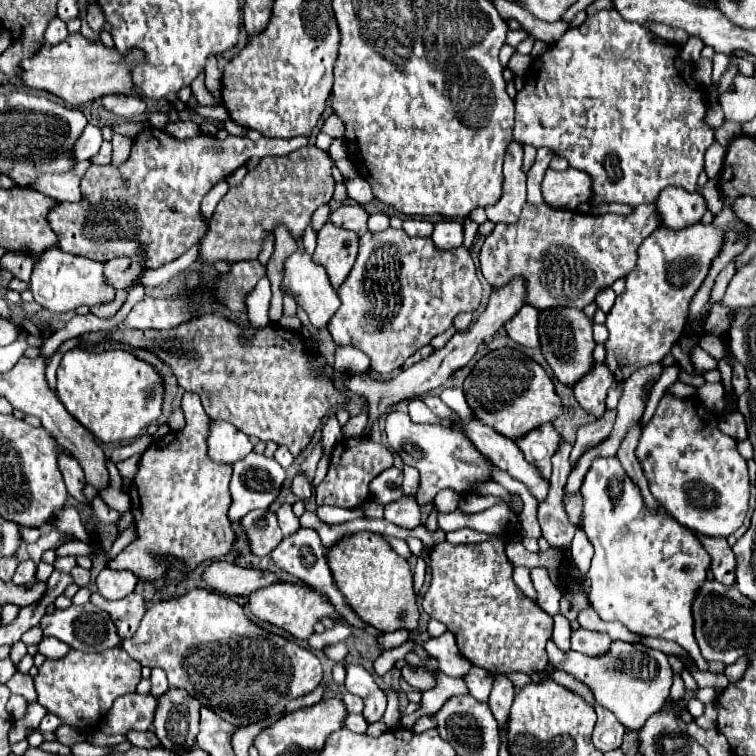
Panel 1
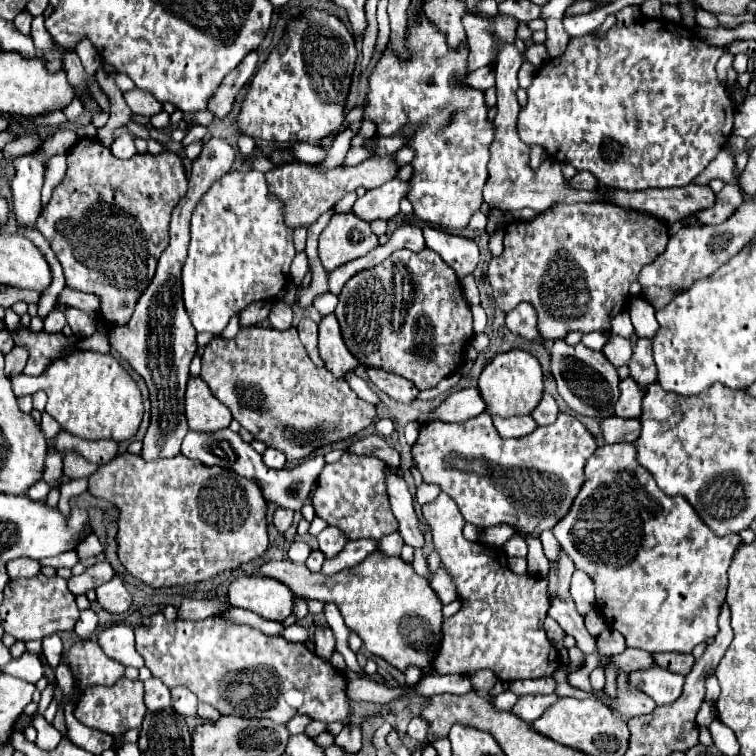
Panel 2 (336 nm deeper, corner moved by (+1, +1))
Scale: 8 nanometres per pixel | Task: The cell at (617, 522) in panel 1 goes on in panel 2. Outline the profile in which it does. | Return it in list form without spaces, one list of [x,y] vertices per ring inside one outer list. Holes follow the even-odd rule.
[[[604,444],[596,450],[594,456],[588,458],[586,468],[584,468],[584,484],[582,490],[578,492],[578,498],[574,498],[574,506],[570,506],[566,518],[562,518],[562,522],[558,522],[558,526],[554,526],[554,536],[560,542],[562,550],[574,560],[576,568],[586,572],[594,586],[596,586],[596,606],[602,612],[602,616],[606,618],[606,622],[618,630],[624,638],[626,644],[632,648],[642,648],[646,652],[680,652],[680,654],[690,654],[694,650],[696,644],[706,642],[708,638],[714,638],[718,632],[718,614],[720,614],[720,606],[726,598],[726,570],[730,566],[732,554],[738,548],[738,544],[742,542],[738,534],[730,534],[724,538],[718,538],[710,532],[710,528],[698,518],[698,514],[694,512],[694,508],[684,500],[684,498],[668,498],[654,482],[652,474],[640,466],[636,462],[636,454],[634,454],[634,446],[632,444]]]

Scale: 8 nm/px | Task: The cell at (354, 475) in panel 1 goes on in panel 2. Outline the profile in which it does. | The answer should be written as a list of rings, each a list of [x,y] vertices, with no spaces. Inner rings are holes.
[[[346,452],[338,462],[326,464],[318,476],[316,488],[312,490],[312,506],[316,516],[324,518],[330,526],[338,526],[350,540],[376,538],[398,530],[398,522],[390,510],[386,484],[384,484],[384,462],[376,456],[356,456]]]

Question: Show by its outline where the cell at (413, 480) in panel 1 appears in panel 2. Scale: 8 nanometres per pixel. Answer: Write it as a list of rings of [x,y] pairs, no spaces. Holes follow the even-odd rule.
[[[394,532],[394,534],[388,534],[386,538],[380,540],[380,548],[378,550],[384,552],[384,554],[390,554],[390,556],[398,556],[400,550],[402,550],[402,546],[404,546],[402,536],[398,532]]]

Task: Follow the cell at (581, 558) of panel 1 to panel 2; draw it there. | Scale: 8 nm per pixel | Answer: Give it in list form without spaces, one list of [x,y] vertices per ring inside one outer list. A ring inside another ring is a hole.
[[[576,570],[572,576],[572,598],[576,602],[578,612],[584,616],[594,608],[594,582],[590,582],[590,576],[584,574],[582,570]]]

